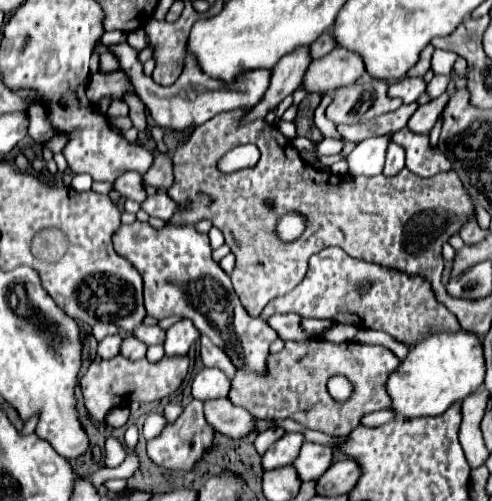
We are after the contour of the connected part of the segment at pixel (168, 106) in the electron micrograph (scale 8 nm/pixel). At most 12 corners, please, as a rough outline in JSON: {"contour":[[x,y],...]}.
{"contour":[[110,46],[160,128],[188,132],[224,110],[250,108],[270,70],[224,84],[190,58],[160,88],[144,76],[138,52]]}

